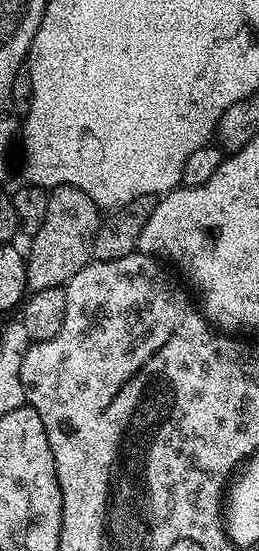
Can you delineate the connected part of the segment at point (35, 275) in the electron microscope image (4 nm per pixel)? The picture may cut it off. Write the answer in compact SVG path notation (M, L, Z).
M55 187L48 194L48 213L44 213L44 225L29 240L30 251L26 255L26 289L33 293L40 289L62 287L70 282L84 265L91 262L96 241L96 229L102 224L103 212L94 204L92 197L75 187Z

